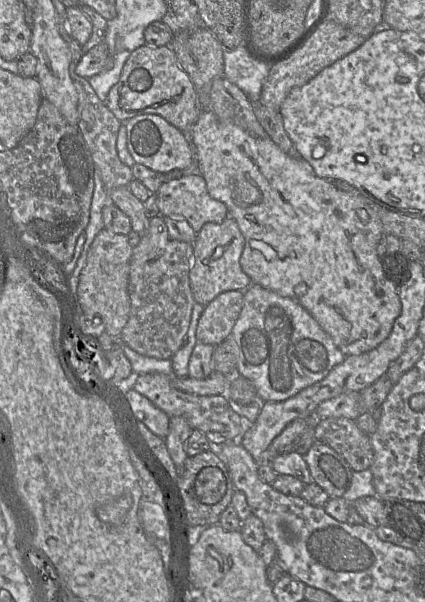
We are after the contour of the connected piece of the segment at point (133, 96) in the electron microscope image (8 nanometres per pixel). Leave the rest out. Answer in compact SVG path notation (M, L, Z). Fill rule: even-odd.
M143 45L126 61L120 80L111 88L108 107L122 122L143 114L156 114L180 129L191 142L191 129L201 113L198 93L170 46Z

